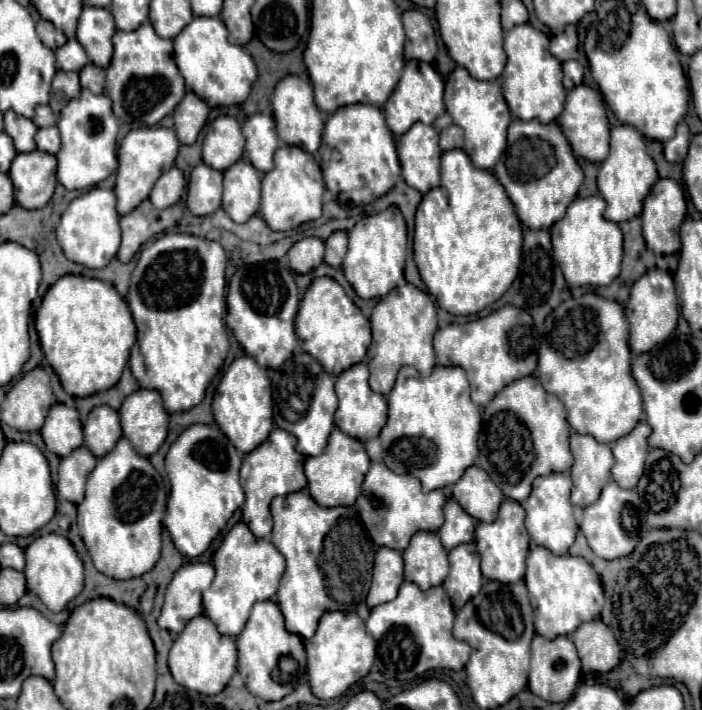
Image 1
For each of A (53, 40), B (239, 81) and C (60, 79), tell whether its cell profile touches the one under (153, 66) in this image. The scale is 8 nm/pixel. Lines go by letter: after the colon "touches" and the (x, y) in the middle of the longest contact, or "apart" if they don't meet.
A: apart
B: touches (176, 65)
C: apart

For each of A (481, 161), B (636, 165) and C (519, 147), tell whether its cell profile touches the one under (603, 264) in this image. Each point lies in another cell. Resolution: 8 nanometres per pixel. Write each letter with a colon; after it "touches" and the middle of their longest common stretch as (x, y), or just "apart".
A: apart
B: touches (605, 209)
C: touches (562, 214)

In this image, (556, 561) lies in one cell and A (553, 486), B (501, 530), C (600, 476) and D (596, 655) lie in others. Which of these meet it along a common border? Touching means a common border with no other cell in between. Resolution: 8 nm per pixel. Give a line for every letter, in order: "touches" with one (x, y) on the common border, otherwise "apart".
A: touches (548, 549)
B: touches (525, 561)
C: apart
D: touches (584, 622)

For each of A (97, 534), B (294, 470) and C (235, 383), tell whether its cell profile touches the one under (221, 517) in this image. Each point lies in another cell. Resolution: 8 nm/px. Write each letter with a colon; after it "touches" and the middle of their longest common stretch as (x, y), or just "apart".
A: touches (165, 506)
B: touches (240, 482)
C: touches (229, 440)

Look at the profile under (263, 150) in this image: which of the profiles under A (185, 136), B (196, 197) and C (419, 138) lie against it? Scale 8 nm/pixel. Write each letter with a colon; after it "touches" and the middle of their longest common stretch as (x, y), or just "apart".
A: apart
B: apart
C: apart

